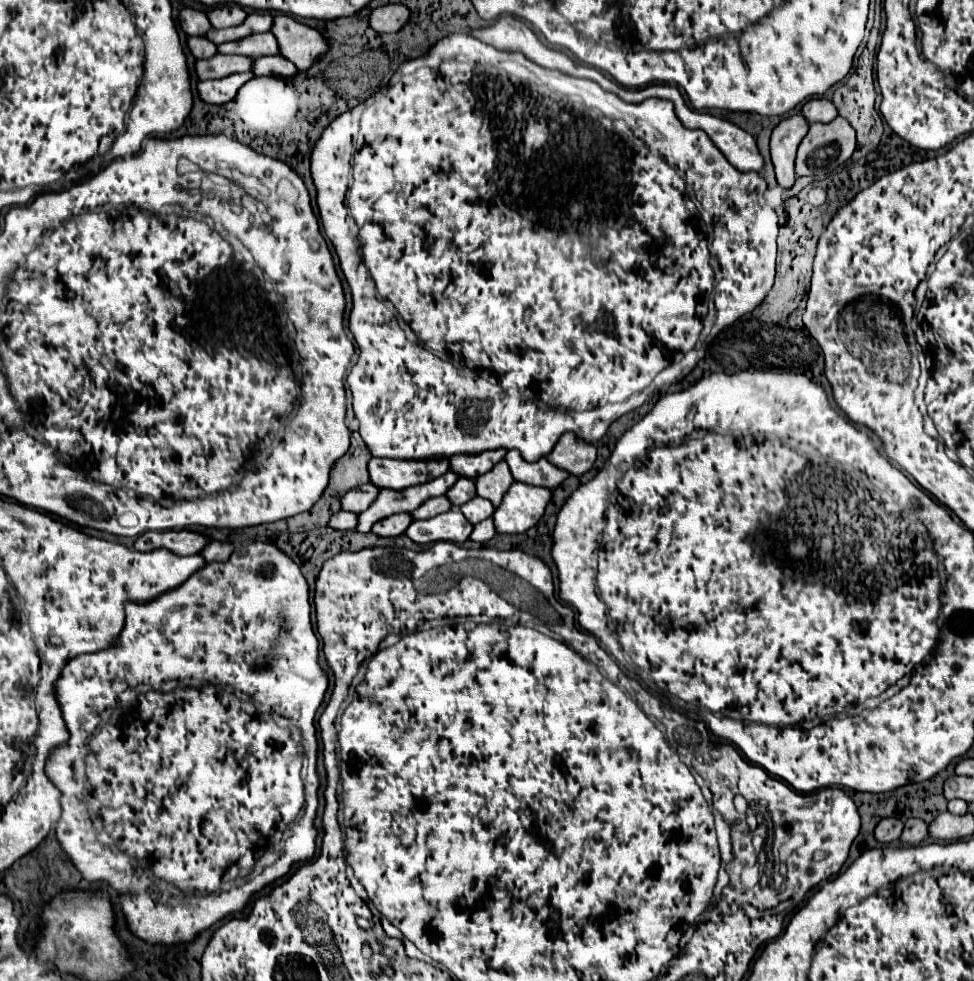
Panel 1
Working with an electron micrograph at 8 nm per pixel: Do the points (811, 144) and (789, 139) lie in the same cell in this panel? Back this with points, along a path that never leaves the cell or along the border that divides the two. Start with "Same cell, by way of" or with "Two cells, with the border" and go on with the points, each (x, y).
Two cells, with the border (796, 176), (795, 160), (797, 148), (799, 147), (801, 140), (803, 140), (803, 138), (807, 135), (810, 125)

